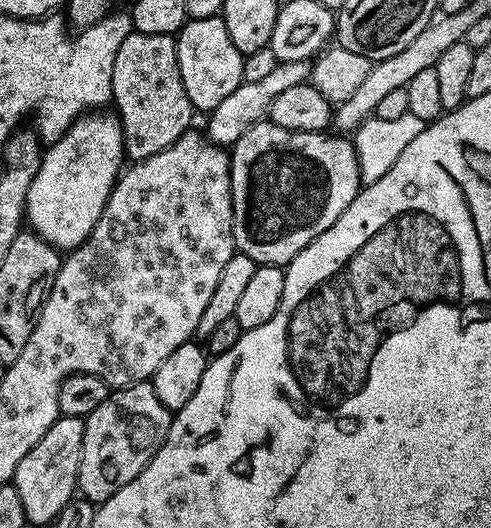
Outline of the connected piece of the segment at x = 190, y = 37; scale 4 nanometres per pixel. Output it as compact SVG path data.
M220 17L189 19L175 36L175 40L178 49L178 69L182 73L186 97L190 97L197 112L211 113L229 93L234 93L234 89L238 89L238 85L244 82L244 56L238 49L234 49L234 41L230 41L230 33L226 33L226 25Z

